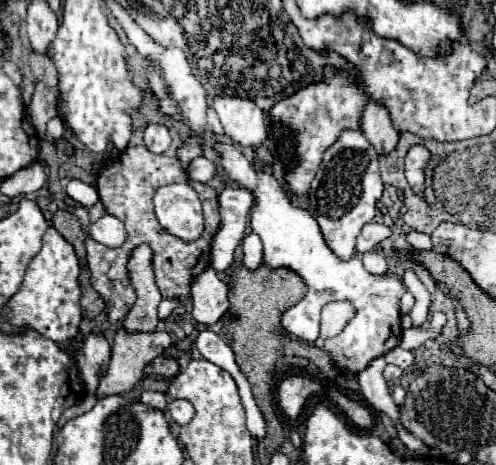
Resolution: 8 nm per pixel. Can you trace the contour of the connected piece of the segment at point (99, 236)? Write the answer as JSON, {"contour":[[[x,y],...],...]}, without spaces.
{"contour":[[[109,214],[101,216],[97,222],[93,222],[89,226],[89,236],[95,242],[99,242],[103,246],[109,246],[109,248],[119,248],[127,238],[123,222],[115,216],[109,216]]]}

